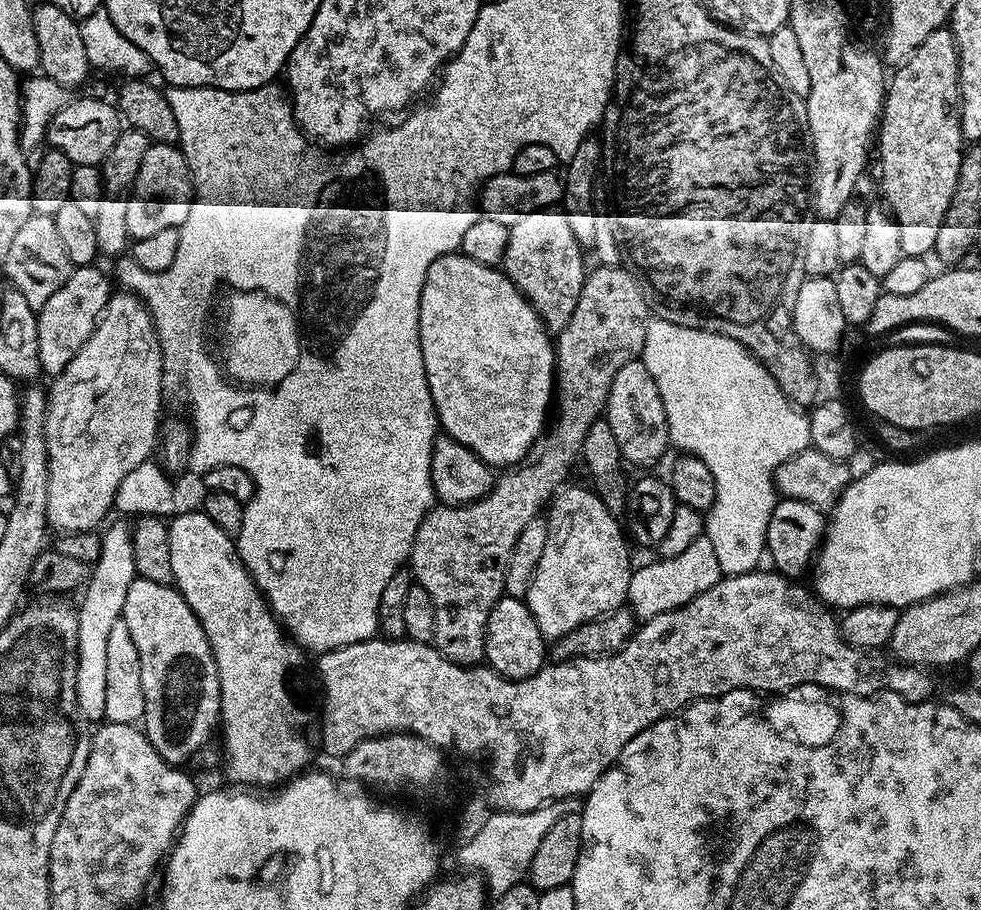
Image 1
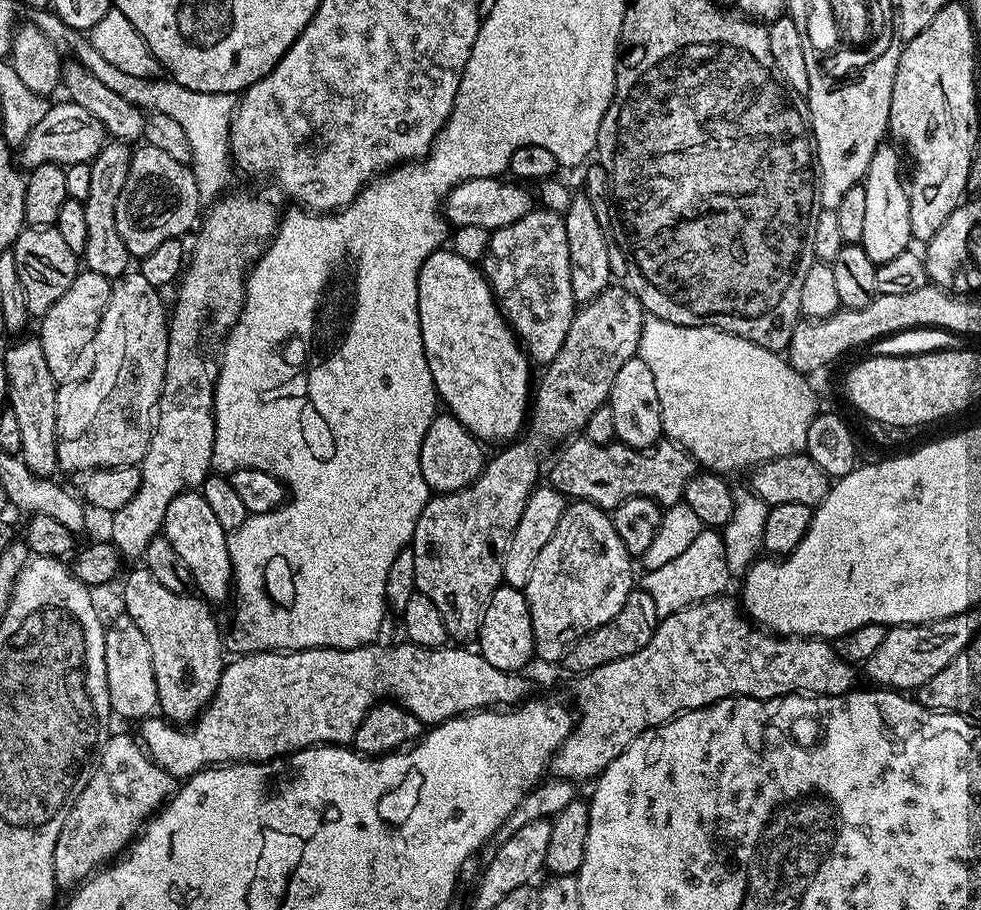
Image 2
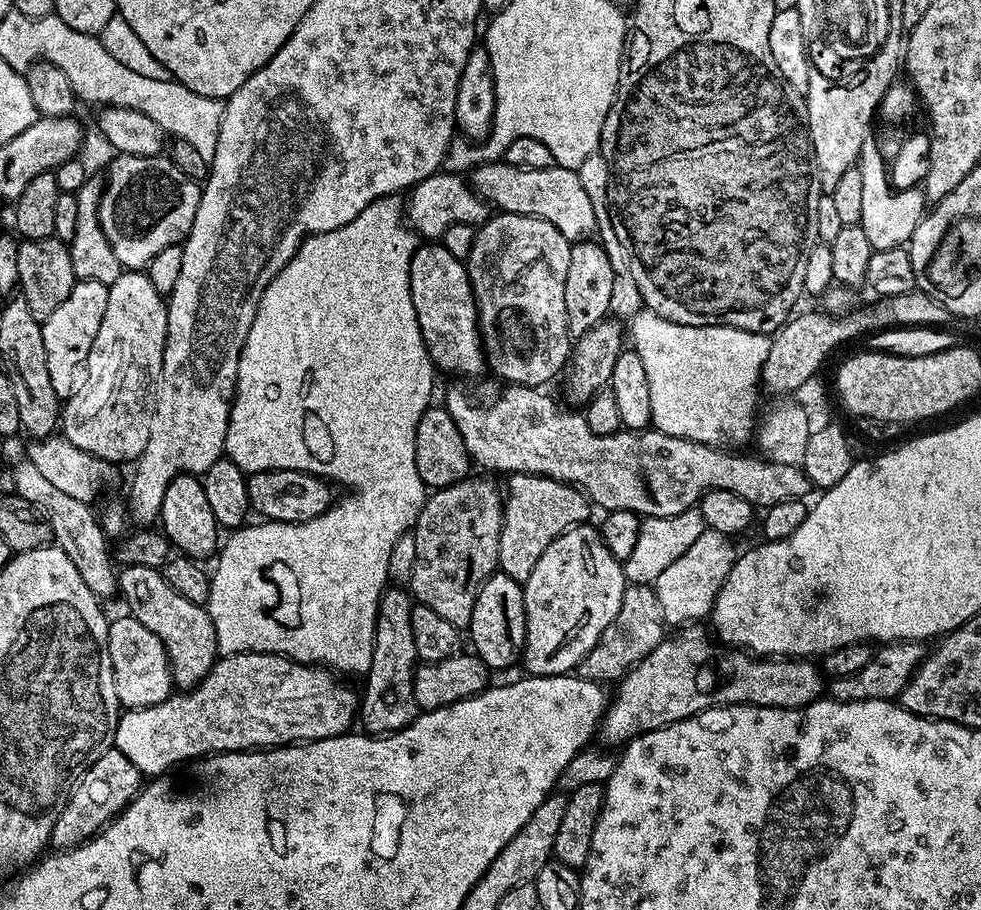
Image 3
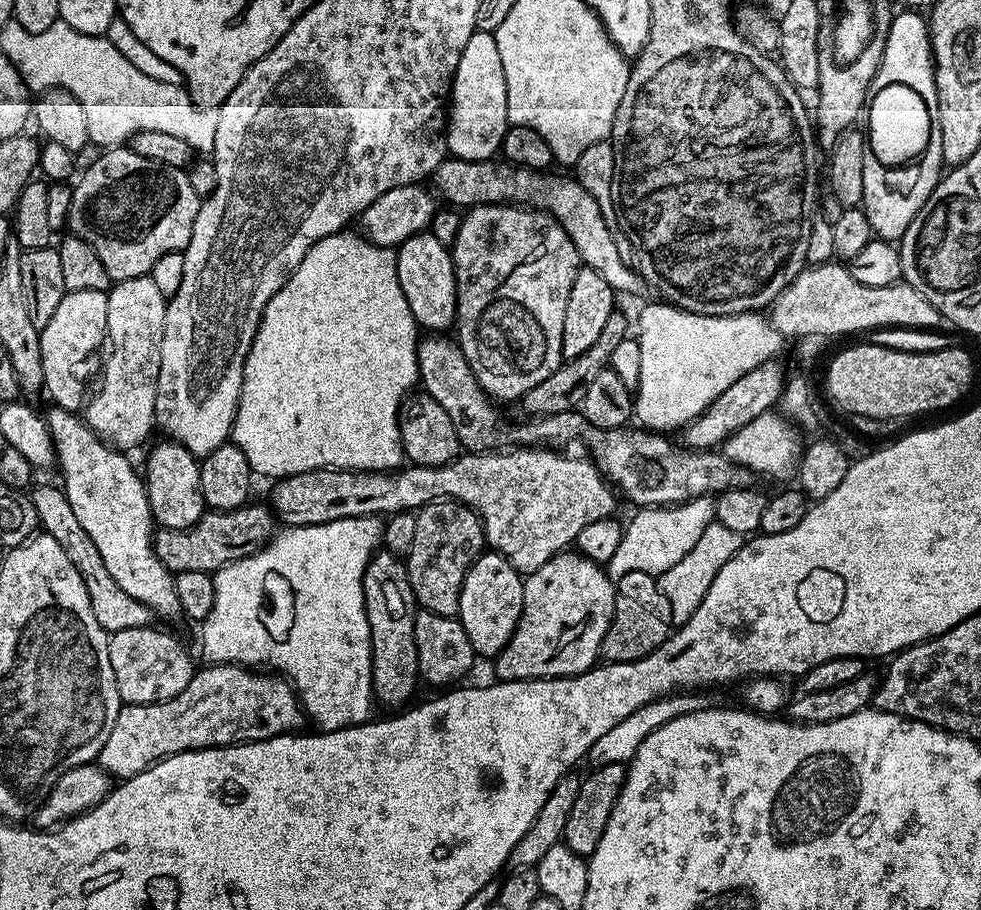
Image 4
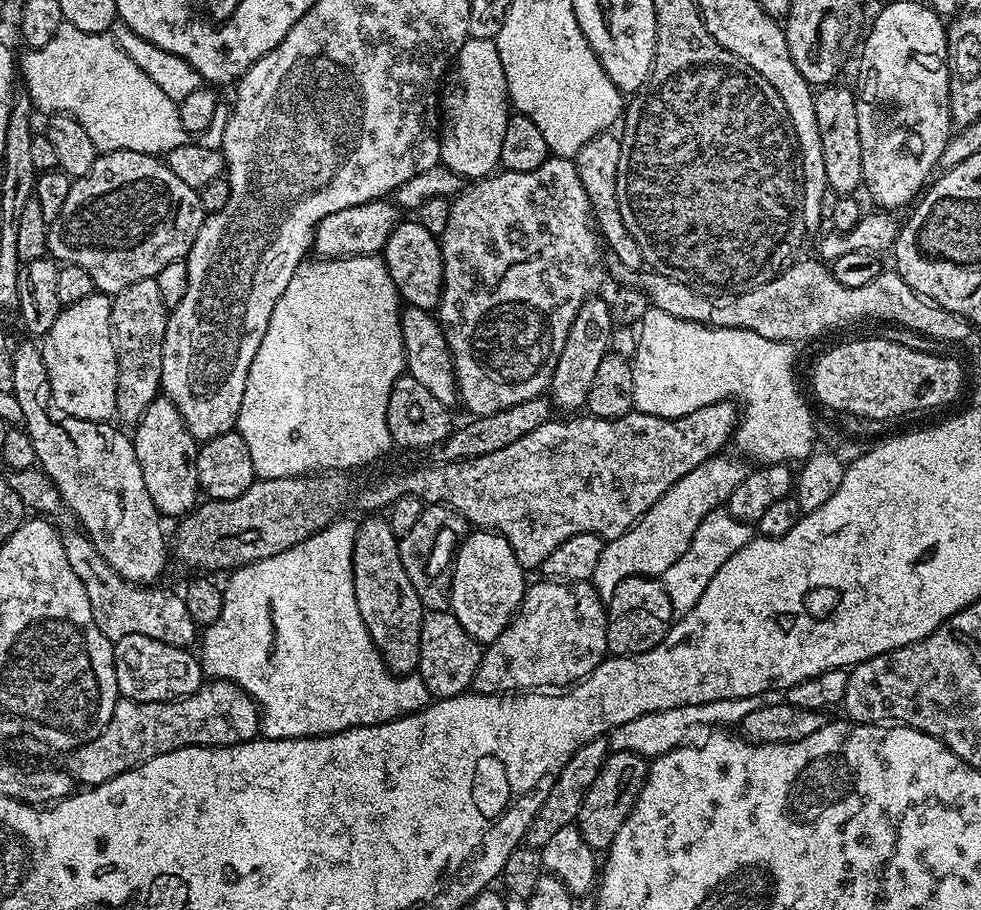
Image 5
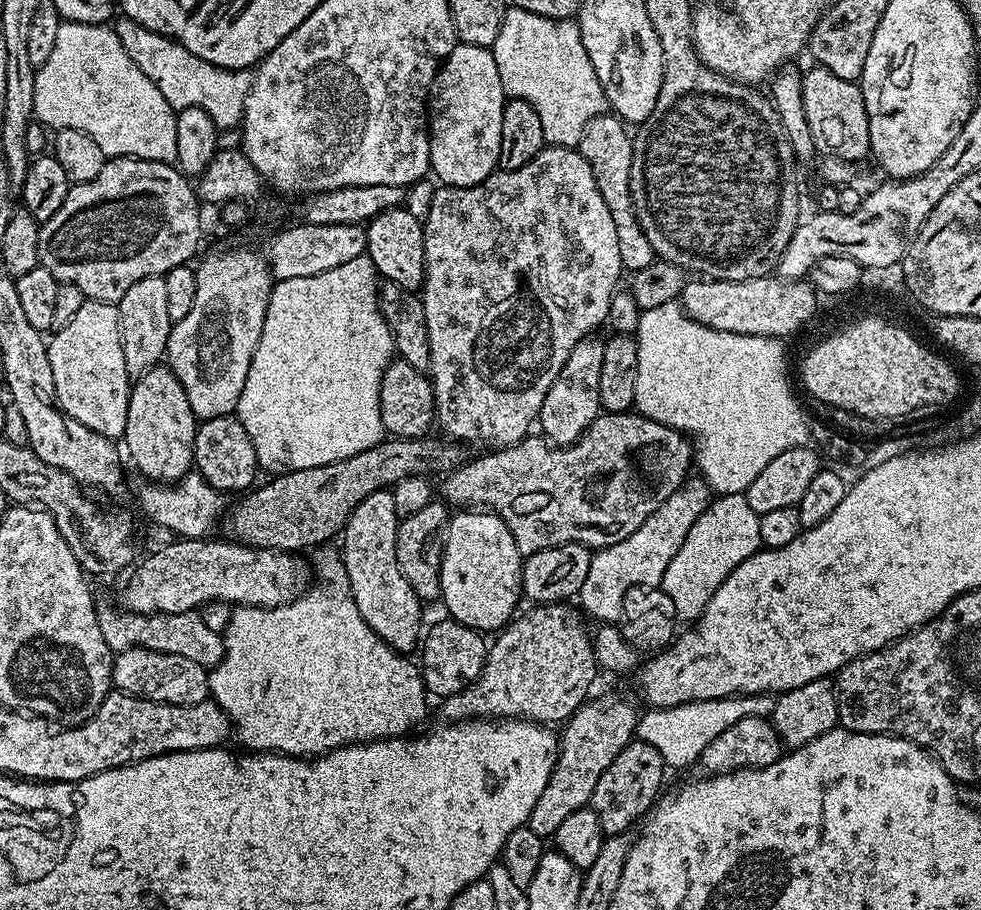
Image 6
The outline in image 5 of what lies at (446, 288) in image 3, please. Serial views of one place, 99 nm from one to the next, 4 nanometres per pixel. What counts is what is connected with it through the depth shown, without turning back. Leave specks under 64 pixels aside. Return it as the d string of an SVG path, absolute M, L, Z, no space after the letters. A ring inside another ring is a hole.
M405 219L396 225L382 253L382 259L390 270L390 278L405 305L436 310L440 307L440 295L444 289L444 267L439 239L415 219Z

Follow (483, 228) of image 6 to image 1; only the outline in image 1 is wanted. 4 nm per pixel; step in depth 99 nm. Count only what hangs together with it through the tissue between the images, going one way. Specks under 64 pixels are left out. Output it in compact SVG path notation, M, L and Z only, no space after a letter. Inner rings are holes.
M543 208L534 214L522 214L508 229L502 271L534 306L549 333L561 332L566 322L570 322L574 306L578 306L586 275L584 256L585 249L581 248L578 238L574 238L563 210Z

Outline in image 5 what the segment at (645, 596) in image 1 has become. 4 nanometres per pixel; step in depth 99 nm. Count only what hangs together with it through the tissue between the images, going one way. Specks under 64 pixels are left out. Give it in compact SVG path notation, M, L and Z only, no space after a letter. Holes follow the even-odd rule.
M727 507L715 508L713 512L706 514L702 526L694 530L694 538L686 554L682 554L682 558L678 558L678 562L674 562L674 566L670 566L670 570L666 570L662 577L666 598L670 598L673 613L681 617L694 610L706 586L710 586L710 578L714 578L714 574L722 570L726 558L734 558L734 554L738 554L738 550L742 550L742 546L746 546L752 539L754 539L753 525L734 518L728 513Z

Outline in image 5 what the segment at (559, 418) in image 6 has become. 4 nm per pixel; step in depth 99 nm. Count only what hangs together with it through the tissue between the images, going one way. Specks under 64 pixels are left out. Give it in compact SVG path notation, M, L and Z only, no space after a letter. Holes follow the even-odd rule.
M597 294L589 296L586 302L582 302L582 306L578 310L578 314L574 318L574 322L570 326L570 334L566 334L566 346L562 346L562 354L558 354L558 366L554 366L554 374L550 385L550 399L557 409L560 408L561 413L576 414L581 411L588 403L588 395L590 394L590 382L594 382L594 374L598 371L598 365L602 362L602 358L607 356L612 346L612 315L609 312L609 301L603 300L603 295Z

